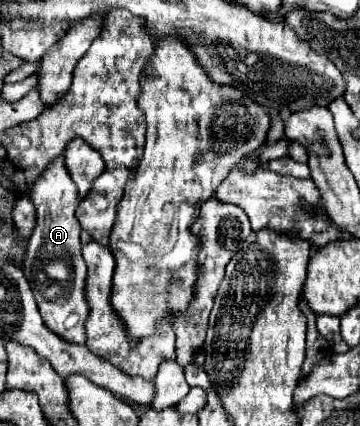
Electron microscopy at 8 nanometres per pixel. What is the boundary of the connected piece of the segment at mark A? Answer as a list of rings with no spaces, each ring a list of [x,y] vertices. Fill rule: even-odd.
[[[58,158],[40,174],[40,178],[34,184],[30,198],[36,208],[36,226],[28,240],[28,252],[24,258],[22,272],[32,286],[44,324],[62,340],[84,346],[84,320],[90,310],[84,296],[86,264],[80,254],[82,228],[74,216],[78,208],[78,190],[74,190],[74,182],[70,182],[68,176],[70,174],[66,174],[64,160]]]

